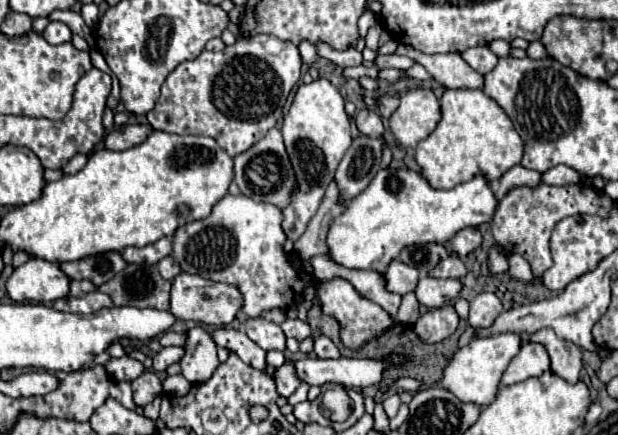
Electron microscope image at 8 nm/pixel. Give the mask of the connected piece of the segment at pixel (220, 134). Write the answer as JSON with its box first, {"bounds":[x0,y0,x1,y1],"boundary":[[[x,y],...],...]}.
{"bounds":[148,35,302,157],"boundary":[[[274,35],[242,39],[220,53],[202,51],[196,59],[180,63],[162,85],[156,107],[148,113],[152,129],[178,135],[208,135],[236,157],[260,141],[276,125],[282,107],[300,79],[302,59],[298,47]]]}

